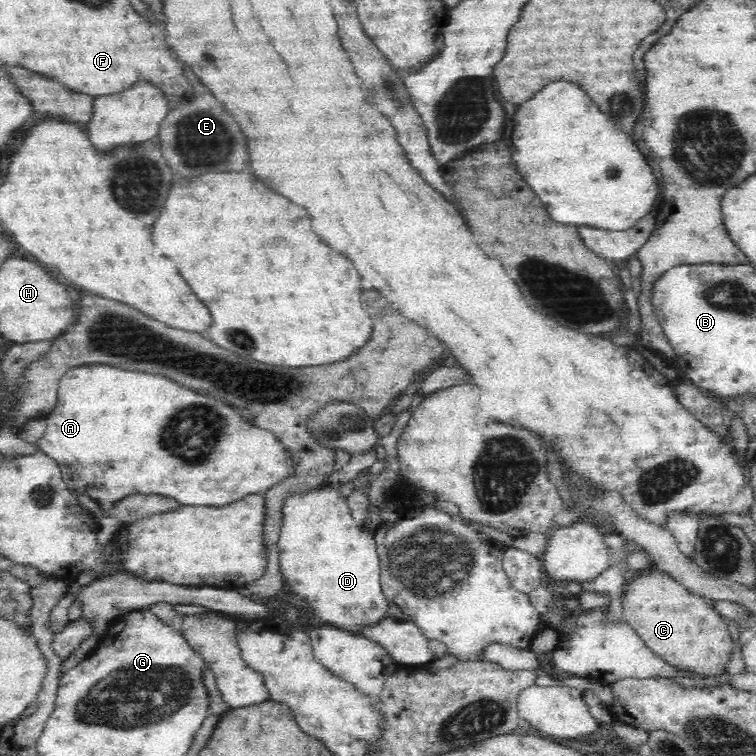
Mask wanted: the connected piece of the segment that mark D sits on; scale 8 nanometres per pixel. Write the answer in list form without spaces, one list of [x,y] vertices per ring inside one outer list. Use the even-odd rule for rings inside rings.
[[[322,484],[286,497],[277,543],[279,569],[292,592],[314,610],[324,625],[358,632],[393,612],[381,591],[376,542],[354,519],[347,497],[341,497],[338,490]]]

